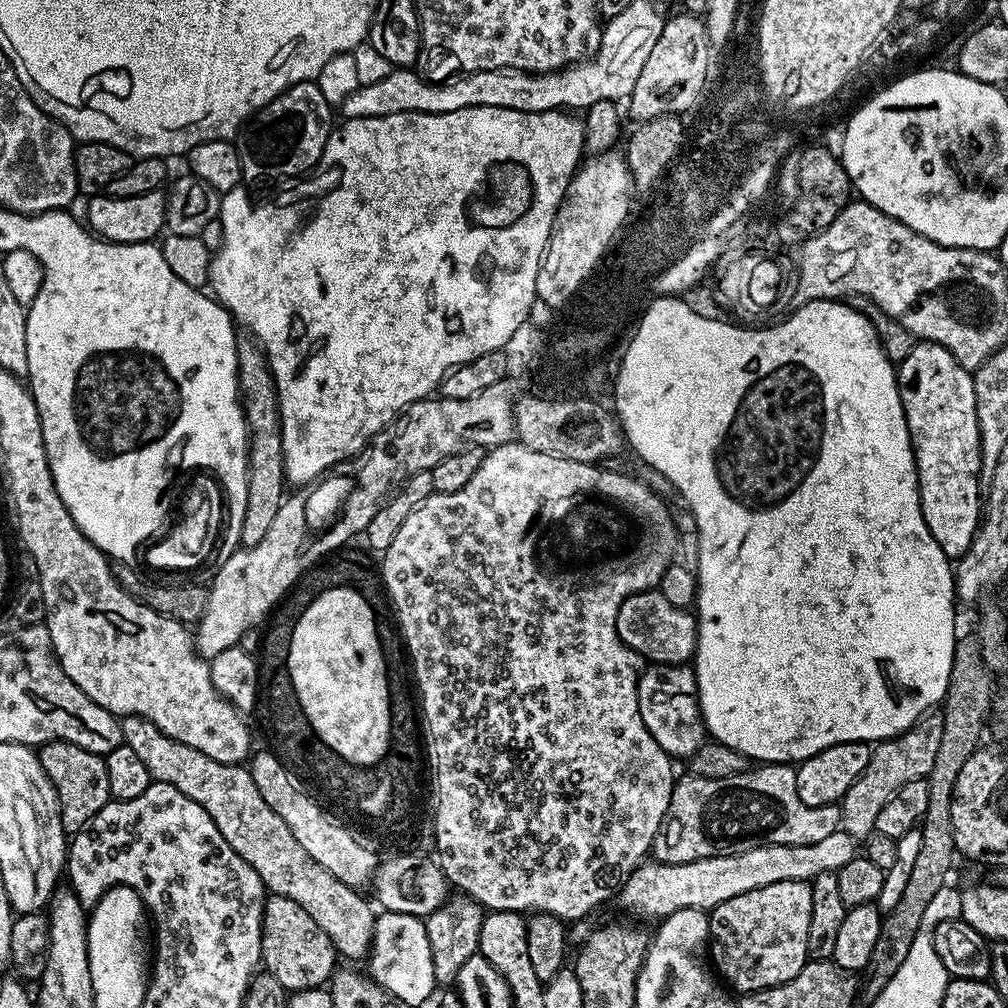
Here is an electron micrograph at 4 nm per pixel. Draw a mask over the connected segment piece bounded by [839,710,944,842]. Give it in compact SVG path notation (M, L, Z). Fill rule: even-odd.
M933 710L921 716L920 721L907 728L901 736L881 740L872 748L872 757L866 770L862 770L854 786L850 786L844 799L839 801L841 829L850 834L853 840L867 841L876 831L876 819L882 806L886 806L886 802L890 802L890 798L894 798L894 794L906 786L906 782L925 779L930 770L934 770L934 757L938 755L938 745L942 743L943 721L943 715Z

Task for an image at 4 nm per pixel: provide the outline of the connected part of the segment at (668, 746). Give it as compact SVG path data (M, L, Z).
M649 663L640 673L638 710L646 730L662 746L667 756L690 758L706 742L704 720L696 697L696 674L691 667L678 664Z

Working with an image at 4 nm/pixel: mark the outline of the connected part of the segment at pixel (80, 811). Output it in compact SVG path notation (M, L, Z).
M50 740L39 745L38 755L46 778L50 778L56 791L65 833L81 832L110 799L110 778L106 774L104 756L98 752L82 750L82 746L74 746L65 740Z

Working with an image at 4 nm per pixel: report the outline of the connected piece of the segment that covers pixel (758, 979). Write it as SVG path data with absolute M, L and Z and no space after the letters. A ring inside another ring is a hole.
M806 880L774 882L770 886L762 886L758 890L746 890L746 894L738 894L738 898L730 898L711 909L708 917L710 960L715 971L725 981L728 979L737 988L737 993L757 992L766 990L770 986L790 982L790 978L798 975L802 966L808 963L806 938L810 930L811 893L811 883Z

